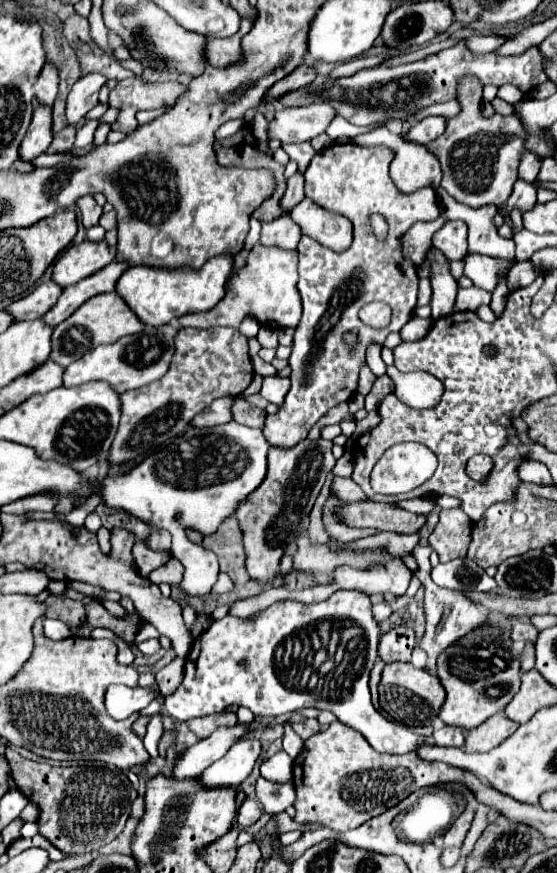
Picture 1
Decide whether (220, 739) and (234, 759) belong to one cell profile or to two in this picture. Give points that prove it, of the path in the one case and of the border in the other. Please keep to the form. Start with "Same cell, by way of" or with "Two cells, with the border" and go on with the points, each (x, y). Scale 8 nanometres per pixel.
Two cells, with the border (198, 777), (213, 762), (220, 760), (235, 742), (244, 738)

